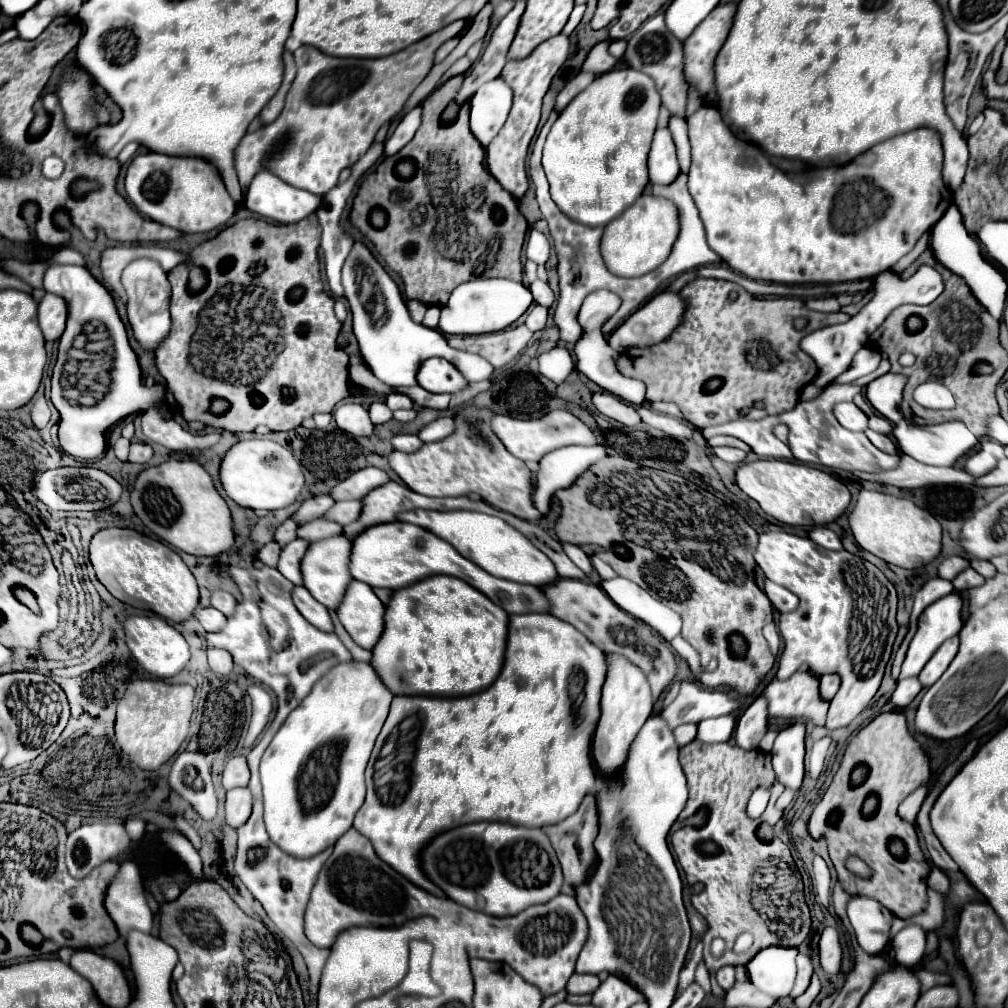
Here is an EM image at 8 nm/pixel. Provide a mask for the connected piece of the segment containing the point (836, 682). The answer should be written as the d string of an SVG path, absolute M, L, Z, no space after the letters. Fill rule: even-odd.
M838 674L820 676L820 696L824 700L832 700L838 692L838 686L840 686L840 676Z

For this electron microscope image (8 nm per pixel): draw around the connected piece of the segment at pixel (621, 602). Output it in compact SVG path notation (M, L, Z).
M614 578L602 582L600 586L624 612L646 622L652 628L658 628L658 634L664 636L664 640L672 640L676 634L680 634L682 618L678 616L678 612L652 598L638 584L626 578Z

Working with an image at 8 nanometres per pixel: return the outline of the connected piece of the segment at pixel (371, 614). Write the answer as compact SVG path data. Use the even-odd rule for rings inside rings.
M354 580L348 586L342 604L336 608L336 614L358 646L366 650L374 648L384 630L384 604L368 584Z

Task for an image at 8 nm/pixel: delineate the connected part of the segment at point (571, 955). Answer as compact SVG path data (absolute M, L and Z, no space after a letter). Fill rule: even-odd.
M558 894L546 904L536 904L510 918L494 918L464 906L458 906L462 916L476 928L474 942L466 944L470 958L484 958L492 962L506 962L526 982L540 988L542 996L552 996L564 990L568 978L574 974L578 952L588 938L588 922L574 896Z

